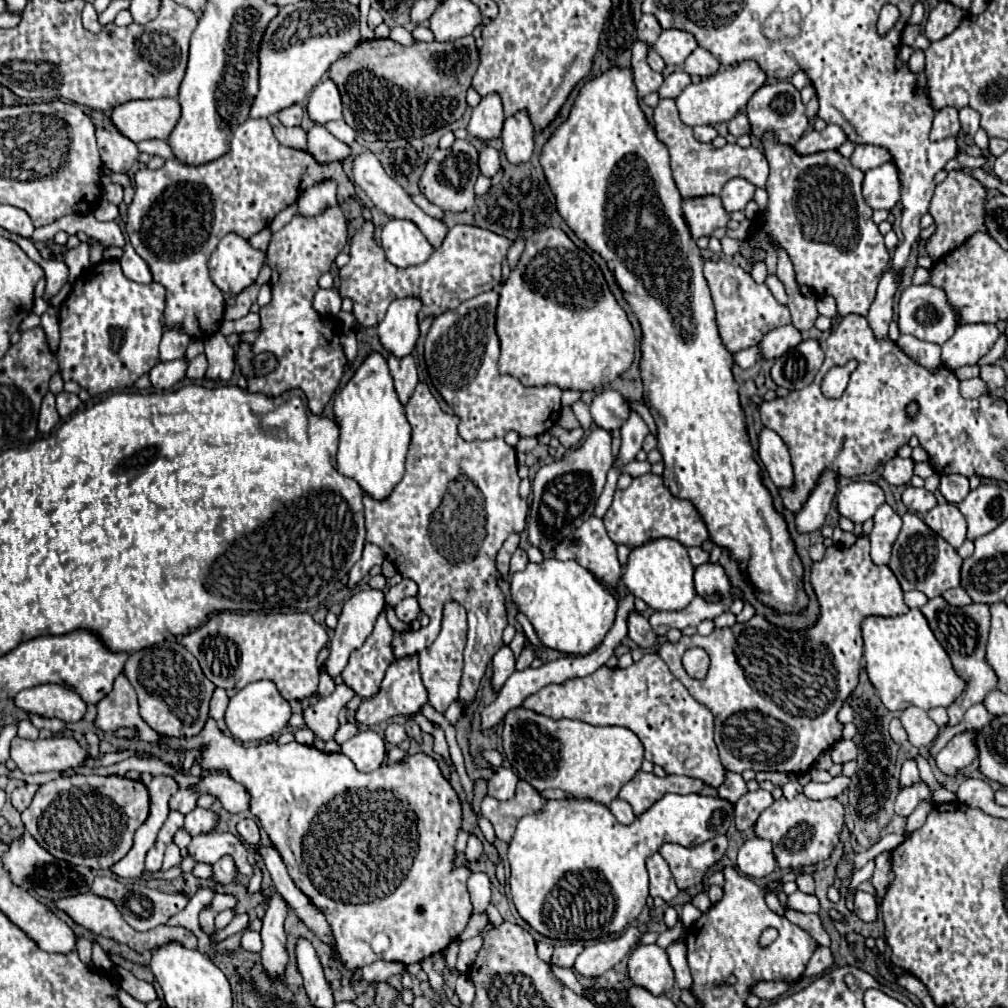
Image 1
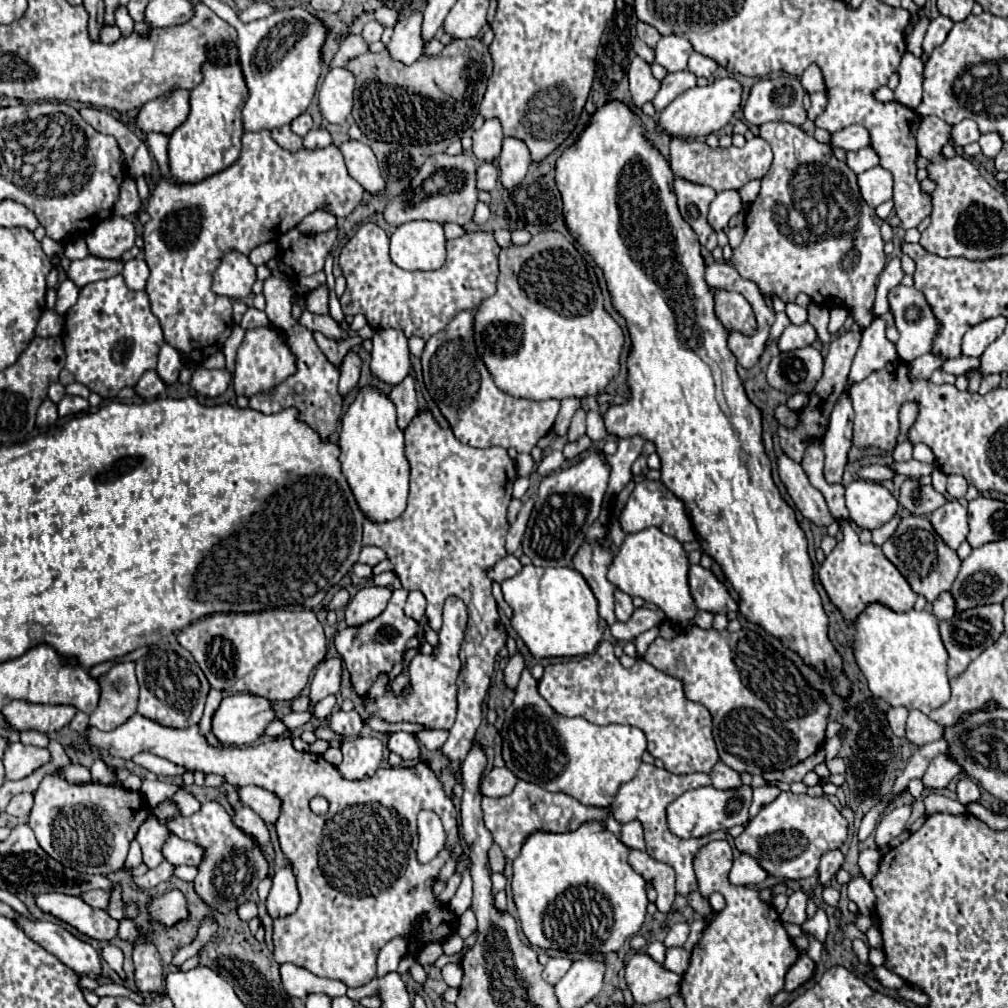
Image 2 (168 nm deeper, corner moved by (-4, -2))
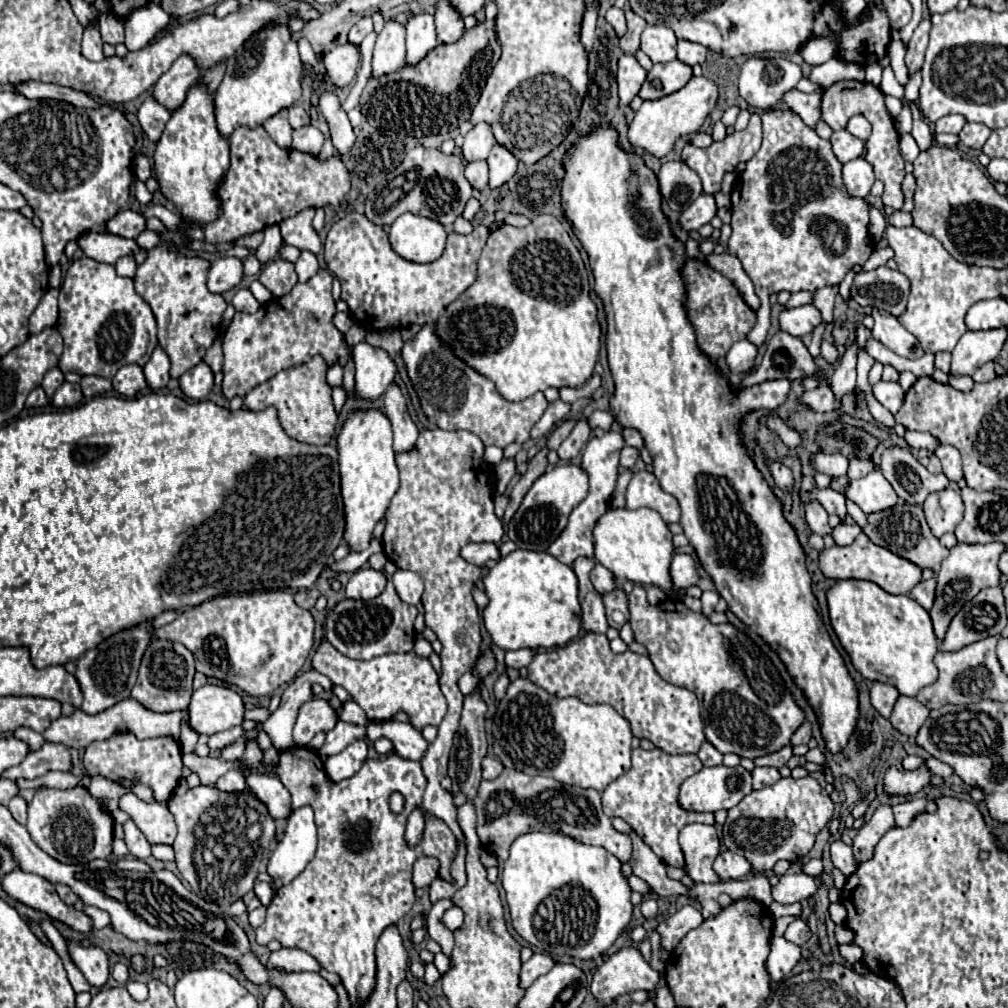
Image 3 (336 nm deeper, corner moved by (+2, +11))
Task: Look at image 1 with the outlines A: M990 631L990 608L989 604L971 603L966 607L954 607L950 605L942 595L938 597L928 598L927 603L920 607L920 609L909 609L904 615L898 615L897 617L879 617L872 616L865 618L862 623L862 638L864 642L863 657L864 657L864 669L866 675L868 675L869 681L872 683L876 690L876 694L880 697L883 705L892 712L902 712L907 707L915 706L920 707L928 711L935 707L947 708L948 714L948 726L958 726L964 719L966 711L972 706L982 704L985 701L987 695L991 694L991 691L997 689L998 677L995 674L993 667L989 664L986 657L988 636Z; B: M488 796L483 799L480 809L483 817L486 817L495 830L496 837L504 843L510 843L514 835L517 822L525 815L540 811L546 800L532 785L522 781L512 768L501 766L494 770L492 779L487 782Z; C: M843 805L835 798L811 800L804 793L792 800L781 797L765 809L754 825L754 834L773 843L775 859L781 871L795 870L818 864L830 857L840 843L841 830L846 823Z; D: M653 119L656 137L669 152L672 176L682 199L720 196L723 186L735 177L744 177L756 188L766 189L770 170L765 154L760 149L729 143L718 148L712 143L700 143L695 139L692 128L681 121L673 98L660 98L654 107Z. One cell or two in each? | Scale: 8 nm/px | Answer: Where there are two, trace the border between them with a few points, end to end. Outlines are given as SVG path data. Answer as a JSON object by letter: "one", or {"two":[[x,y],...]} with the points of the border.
{"A":{"two":[[920,609],[934,637],[950,658],[954,670],[965,683],[962,693],[945,707]]},"B":{"two":[[519,779],[514,795],[511,798],[498,800],[490,795],[488,796]]},"C":"one","D":"one"}

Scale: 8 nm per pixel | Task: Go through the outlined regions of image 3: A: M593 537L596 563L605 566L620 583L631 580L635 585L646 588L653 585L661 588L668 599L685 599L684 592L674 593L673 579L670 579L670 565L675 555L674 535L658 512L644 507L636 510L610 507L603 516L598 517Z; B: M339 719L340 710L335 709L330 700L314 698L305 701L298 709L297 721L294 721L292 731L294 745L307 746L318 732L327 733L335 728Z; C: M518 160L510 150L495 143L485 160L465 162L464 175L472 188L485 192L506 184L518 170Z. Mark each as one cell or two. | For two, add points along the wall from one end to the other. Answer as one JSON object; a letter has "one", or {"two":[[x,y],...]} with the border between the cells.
{"A":"one","B":"one","C":{"two":[[486,158],[487,173],[488,187]]}}

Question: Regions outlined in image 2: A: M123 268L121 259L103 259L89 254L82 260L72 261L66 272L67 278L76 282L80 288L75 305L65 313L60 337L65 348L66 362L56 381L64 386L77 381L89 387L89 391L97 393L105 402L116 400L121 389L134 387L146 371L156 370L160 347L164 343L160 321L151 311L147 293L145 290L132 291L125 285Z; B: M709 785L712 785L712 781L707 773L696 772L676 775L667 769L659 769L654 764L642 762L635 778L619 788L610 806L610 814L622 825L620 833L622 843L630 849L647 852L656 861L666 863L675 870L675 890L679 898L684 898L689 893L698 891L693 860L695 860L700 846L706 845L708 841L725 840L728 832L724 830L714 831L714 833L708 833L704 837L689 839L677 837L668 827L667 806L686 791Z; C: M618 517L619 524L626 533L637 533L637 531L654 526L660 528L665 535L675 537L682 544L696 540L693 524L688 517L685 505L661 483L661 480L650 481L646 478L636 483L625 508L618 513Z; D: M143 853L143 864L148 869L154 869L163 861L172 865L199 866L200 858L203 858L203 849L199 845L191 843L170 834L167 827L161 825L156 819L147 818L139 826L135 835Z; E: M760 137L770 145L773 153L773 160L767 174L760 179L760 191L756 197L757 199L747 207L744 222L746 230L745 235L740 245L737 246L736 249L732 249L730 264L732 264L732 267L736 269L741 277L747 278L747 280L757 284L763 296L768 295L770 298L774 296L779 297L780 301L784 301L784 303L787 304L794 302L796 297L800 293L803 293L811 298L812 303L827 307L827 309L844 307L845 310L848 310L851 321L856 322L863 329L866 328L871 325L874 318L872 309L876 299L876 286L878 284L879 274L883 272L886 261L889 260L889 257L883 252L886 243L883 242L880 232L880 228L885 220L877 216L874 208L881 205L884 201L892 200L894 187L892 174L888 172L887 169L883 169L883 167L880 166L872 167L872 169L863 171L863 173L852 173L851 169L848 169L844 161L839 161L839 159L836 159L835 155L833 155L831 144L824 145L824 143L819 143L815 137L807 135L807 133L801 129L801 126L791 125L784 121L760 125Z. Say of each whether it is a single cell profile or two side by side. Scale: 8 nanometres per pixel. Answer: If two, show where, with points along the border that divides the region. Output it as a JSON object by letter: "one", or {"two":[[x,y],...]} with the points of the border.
{"A":{"two":[[121,275],[93,280],[80,287]]},"B":{"two":[[622,825],[629,820],[636,819],[639,822],[642,827],[646,851]]},"C":"one","D":{"two":[[169,833],[161,845],[161,853],[164,860]]},"E":{"two":[[857,174],[856,182],[860,194],[873,208]]}}

